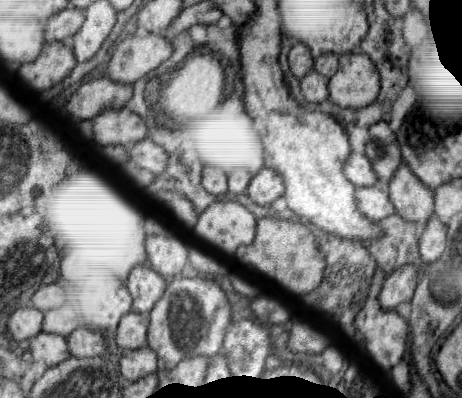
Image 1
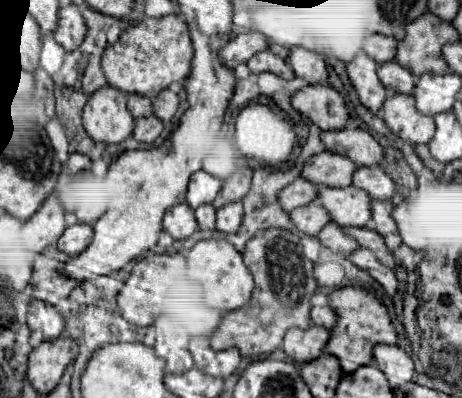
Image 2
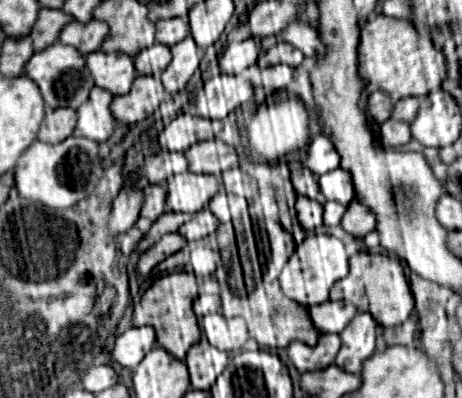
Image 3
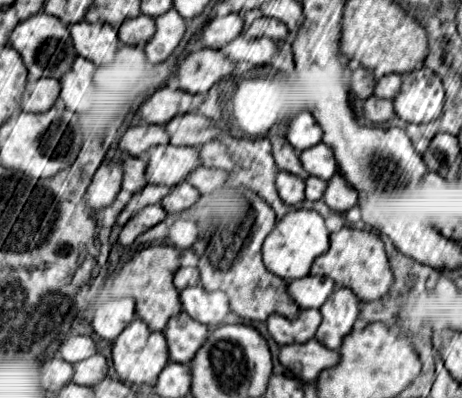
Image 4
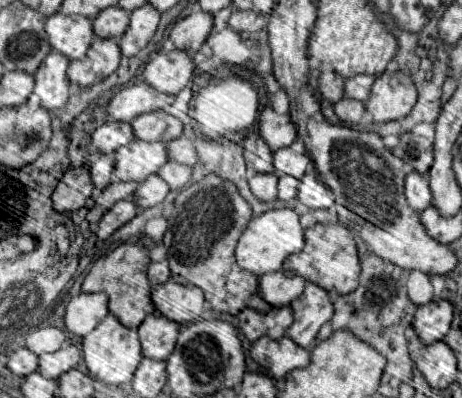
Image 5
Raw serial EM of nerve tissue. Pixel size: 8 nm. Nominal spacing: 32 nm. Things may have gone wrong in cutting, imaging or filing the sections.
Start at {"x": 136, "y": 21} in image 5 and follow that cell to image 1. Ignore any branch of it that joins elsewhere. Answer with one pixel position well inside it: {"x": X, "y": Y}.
{"x": 99, "y": 20}

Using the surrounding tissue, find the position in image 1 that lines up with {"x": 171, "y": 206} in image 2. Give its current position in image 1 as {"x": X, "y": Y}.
{"x": 276, "y": 171}

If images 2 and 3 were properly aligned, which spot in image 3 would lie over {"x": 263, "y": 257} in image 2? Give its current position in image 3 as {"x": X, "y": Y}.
{"x": 272, "y": 249}

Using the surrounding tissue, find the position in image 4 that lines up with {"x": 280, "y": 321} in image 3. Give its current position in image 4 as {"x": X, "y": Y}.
{"x": 260, "y": 295}

